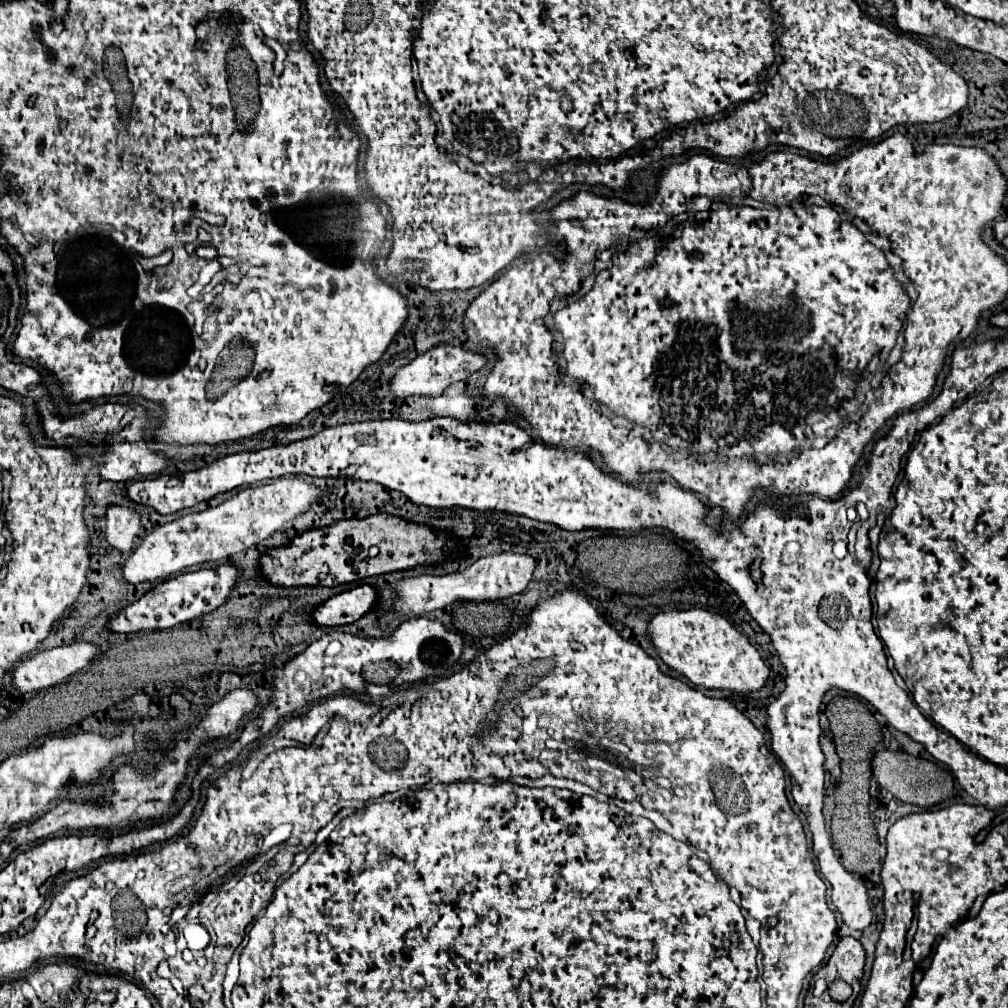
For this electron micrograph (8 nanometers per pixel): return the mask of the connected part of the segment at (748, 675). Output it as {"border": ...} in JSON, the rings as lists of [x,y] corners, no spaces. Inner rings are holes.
{"border":[[[708,610],[660,612],[650,620],[648,632],[660,658],[692,684],[704,688],[726,688],[732,692],[760,690],[768,678],[768,668],[758,650],[724,616]]]}

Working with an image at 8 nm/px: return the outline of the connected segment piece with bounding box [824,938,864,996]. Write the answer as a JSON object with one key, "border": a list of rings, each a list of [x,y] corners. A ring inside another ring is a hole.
{"border":[[[840,938],[830,960],[824,968],[840,968],[840,980],[854,988],[854,996],[860,992],[860,978],[864,972],[864,948],[856,938]]]}

